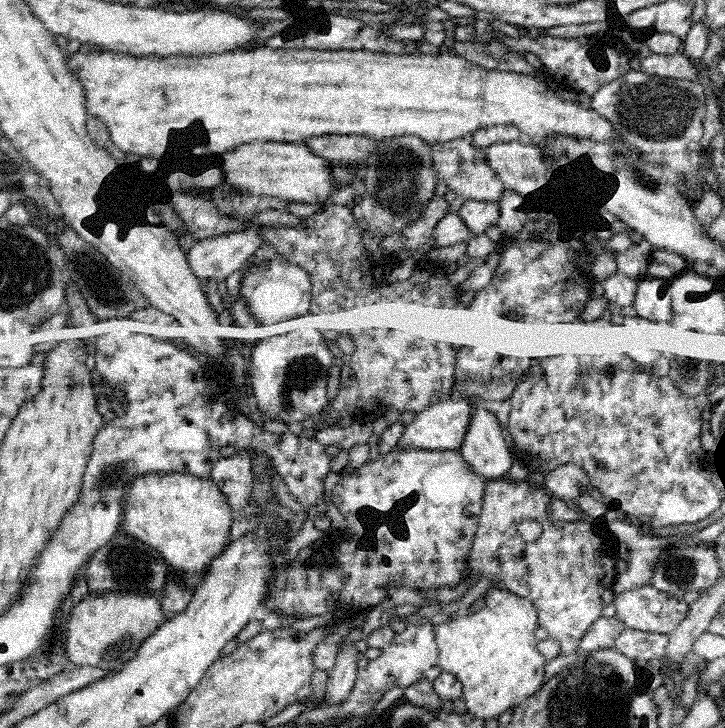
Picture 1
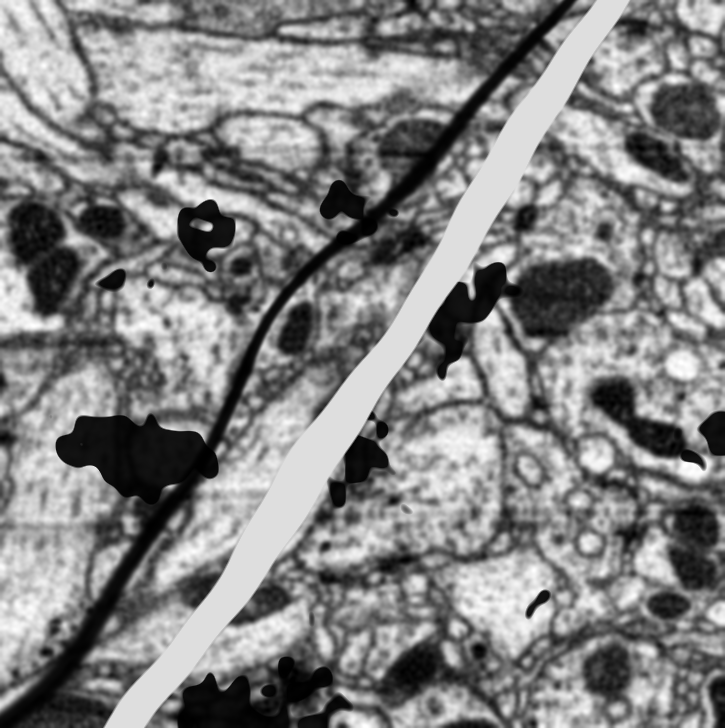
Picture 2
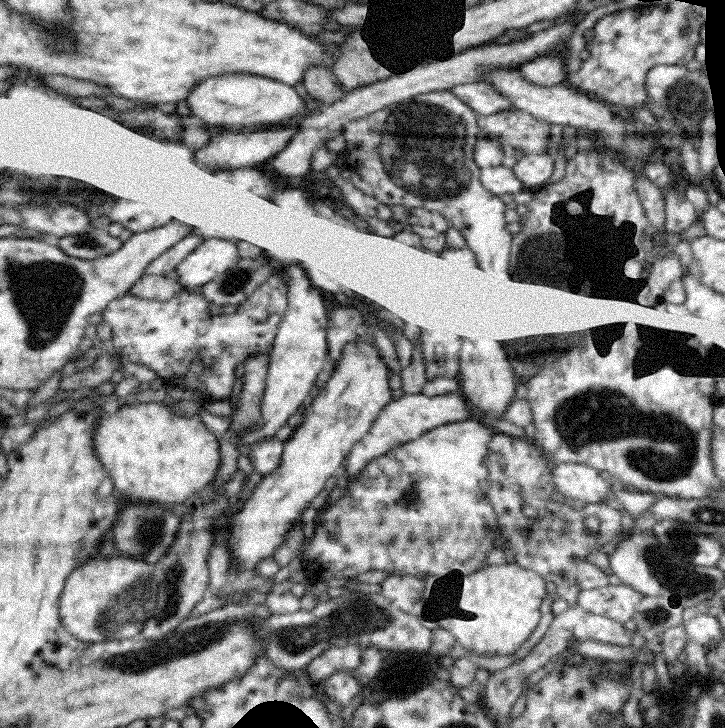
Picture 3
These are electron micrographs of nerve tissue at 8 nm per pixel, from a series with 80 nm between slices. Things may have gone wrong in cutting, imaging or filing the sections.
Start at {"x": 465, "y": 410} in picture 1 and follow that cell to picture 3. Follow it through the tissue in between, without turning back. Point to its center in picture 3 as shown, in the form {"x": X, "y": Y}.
{"x": 405, "y": 419}

